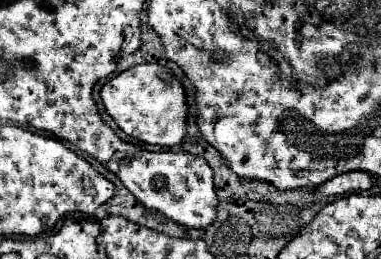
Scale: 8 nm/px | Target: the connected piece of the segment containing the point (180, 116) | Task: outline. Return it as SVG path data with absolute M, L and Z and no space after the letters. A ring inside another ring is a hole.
M139 64L117 74L101 88L101 100L107 114L121 130L145 144L173 148L179 146L187 134L189 106L185 88L161 64Z

